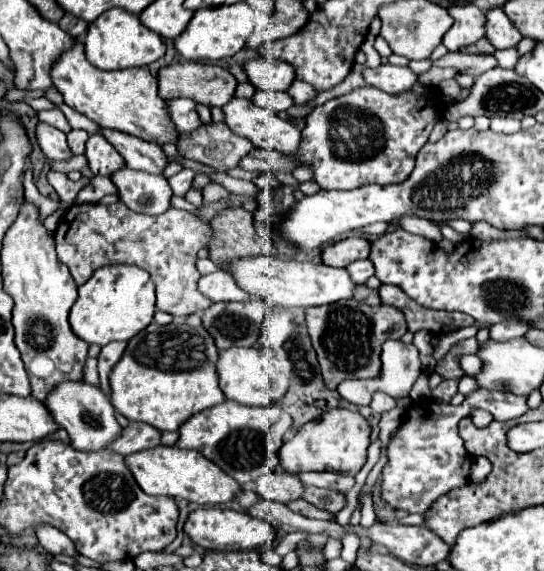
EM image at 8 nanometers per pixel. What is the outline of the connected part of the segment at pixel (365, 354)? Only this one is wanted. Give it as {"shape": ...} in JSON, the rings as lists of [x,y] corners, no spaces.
{"shape":[[[351,300],[351,312],[333,312],[331,306],[305,310],[307,332],[321,364],[321,374],[327,388],[335,390],[347,378],[375,378],[381,370],[381,344],[387,338],[399,340],[407,332],[407,320],[395,306],[369,306]]]}

